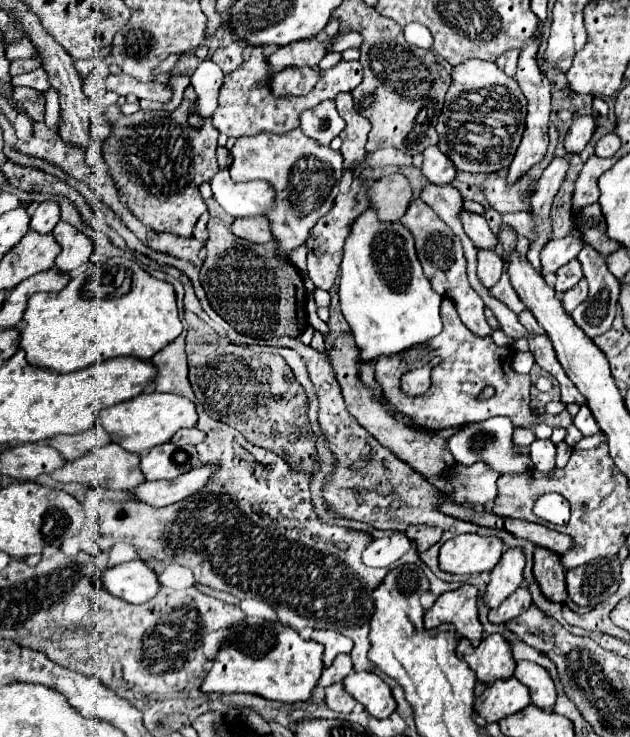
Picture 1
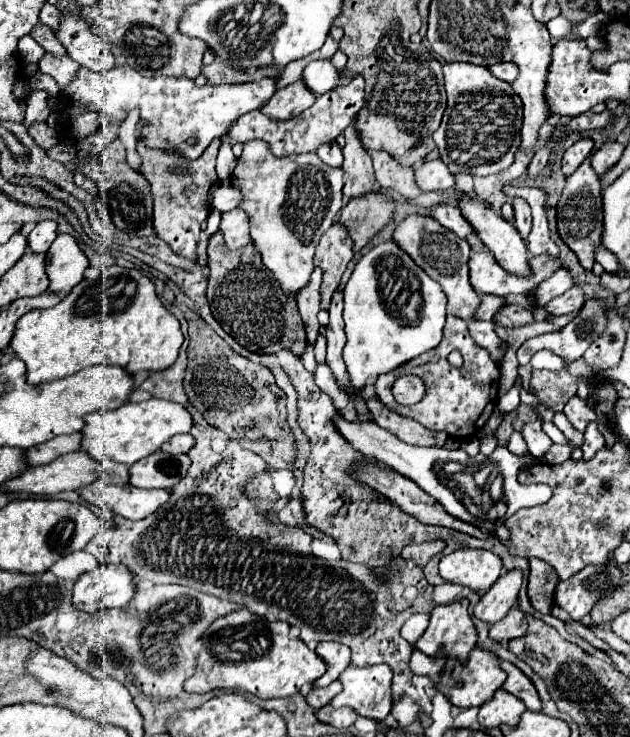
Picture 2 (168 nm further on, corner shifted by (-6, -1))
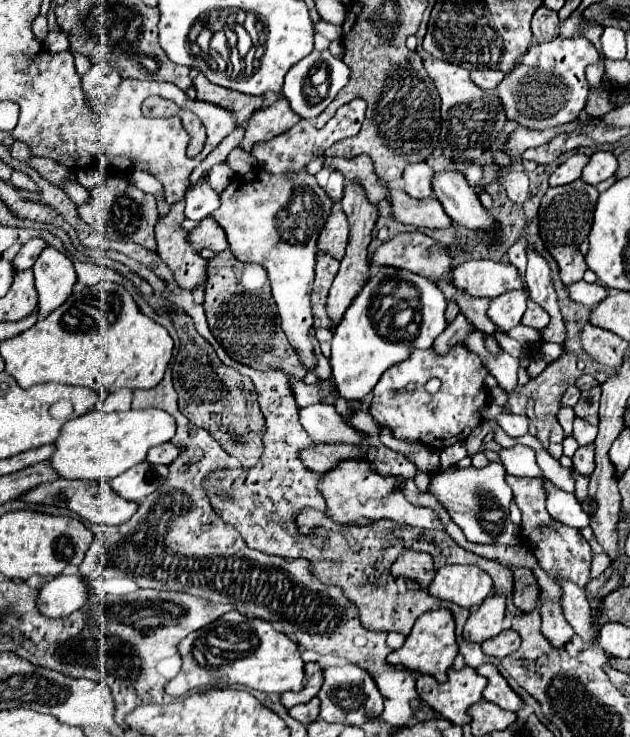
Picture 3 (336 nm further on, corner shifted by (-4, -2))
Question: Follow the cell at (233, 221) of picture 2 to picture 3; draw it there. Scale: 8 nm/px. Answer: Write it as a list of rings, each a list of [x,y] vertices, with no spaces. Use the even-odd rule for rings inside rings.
[[[213,216],[201,220],[199,226],[189,232],[189,242],[197,250],[211,248],[213,252],[223,252],[223,250],[229,248],[227,234],[225,234],[225,230],[219,226],[219,222]]]

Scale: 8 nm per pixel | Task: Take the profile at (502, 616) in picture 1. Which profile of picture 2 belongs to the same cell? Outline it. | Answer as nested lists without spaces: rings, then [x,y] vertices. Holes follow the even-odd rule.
[[[511,609],[511,613],[503,621],[489,627],[489,637],[499,643],[523,637],[525,633],[527,633],[527,619],[521,609]]]

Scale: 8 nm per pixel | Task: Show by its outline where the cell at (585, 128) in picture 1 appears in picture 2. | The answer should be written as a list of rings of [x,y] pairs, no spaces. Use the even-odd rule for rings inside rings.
[[[581,139],[577,141],[573,147],[569,147],[563,155],[561,161],[561,171],[565,177],[573,175],[577,171],[577,167],[587,159],[587,155],[593,151],[593,141],[591,139]]]

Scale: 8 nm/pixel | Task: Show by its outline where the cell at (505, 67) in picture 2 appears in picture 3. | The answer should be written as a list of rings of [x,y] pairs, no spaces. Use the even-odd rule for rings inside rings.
[[[475,70],[475,72],[471,72],[471,80],[483,90],[495,90],[503,76],[505,74],[497,72],[497,70]]]

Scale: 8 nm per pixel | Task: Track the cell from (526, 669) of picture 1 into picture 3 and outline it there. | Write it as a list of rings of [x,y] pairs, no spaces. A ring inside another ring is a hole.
[[[481,664],[479,668],[479,674],[483,674],[485,678],[489,678],[489,684],[483,692],[483,698],[489,700],[489,702],[495,702],[497,706],[505,708],[505,710],[521,710],[525,704],[523,700],[519,698],[519,694],[513,692],[513,688],[507,684],[507,680],[501,676],[501,672],[497,670],[495,664]]]

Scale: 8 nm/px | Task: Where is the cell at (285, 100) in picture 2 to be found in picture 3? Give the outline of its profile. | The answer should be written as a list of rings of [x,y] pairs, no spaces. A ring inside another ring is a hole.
[[[279,94],[279,98],[271,106],[261,108],[253,114],[253,118],[249,120],[245,138],[241,142],[241,148],[251,150],[251,146],[255,146],[255,142],[271,140],[277,134],[283,134],[291,126],[295,126],[299,120],[301,120],[301,116],[295,114],[291,110],[287,98],[283,94]]]

